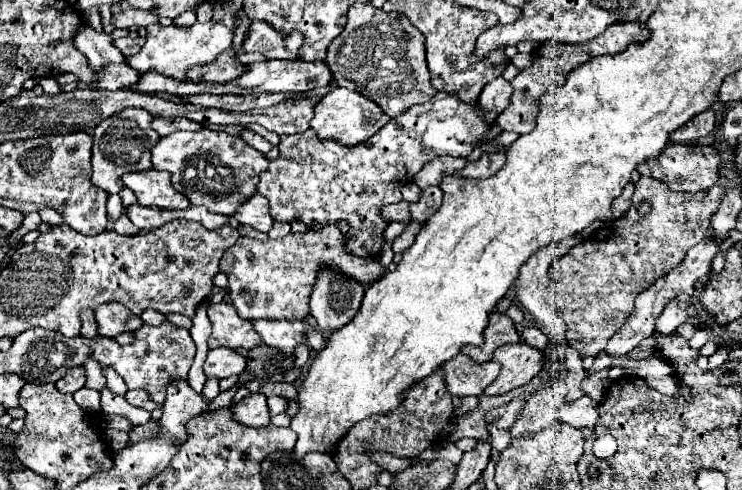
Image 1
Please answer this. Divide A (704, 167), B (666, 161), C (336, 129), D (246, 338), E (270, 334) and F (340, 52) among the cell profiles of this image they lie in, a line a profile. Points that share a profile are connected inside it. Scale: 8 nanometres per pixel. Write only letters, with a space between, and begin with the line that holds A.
A B
C
D
E
F

